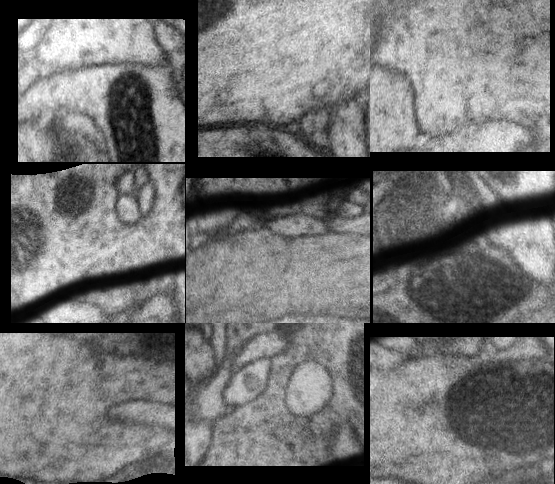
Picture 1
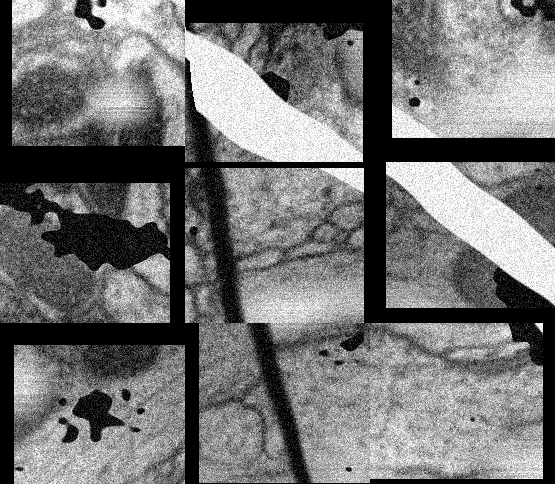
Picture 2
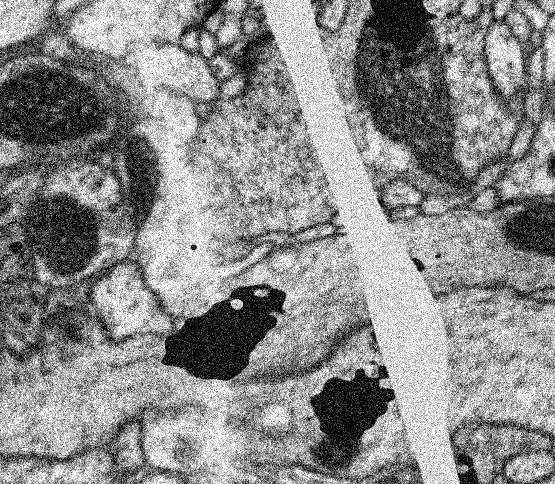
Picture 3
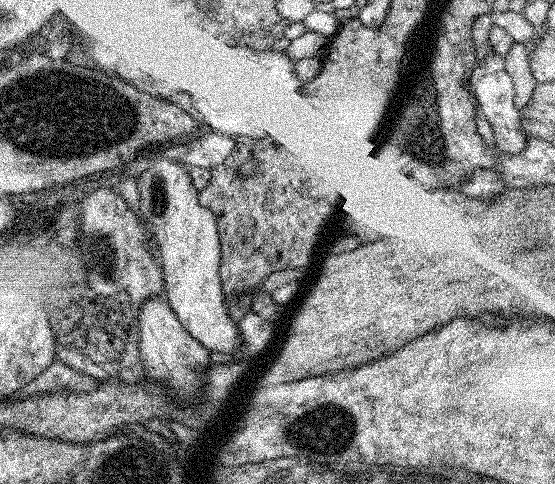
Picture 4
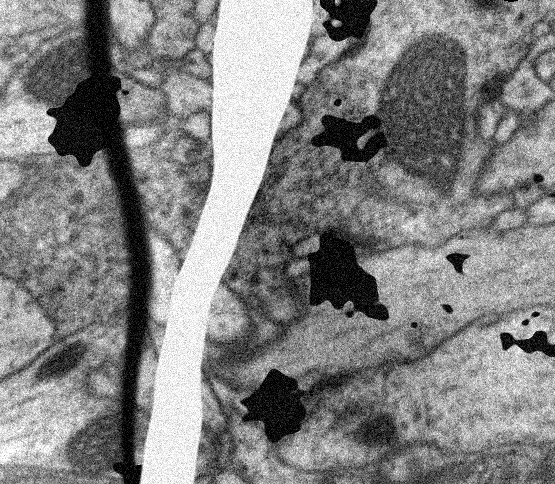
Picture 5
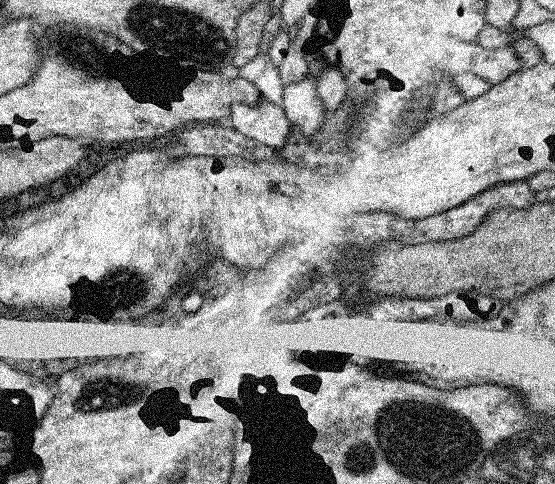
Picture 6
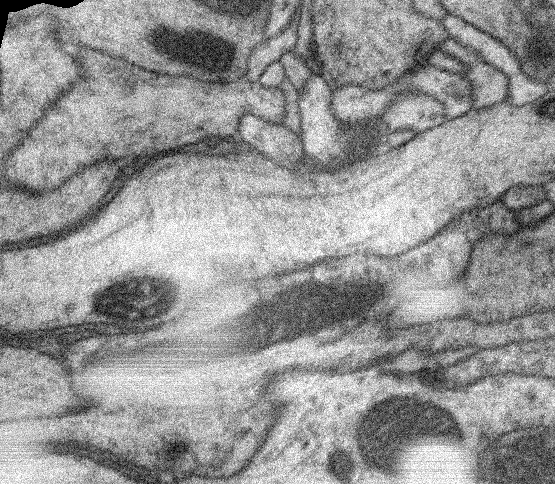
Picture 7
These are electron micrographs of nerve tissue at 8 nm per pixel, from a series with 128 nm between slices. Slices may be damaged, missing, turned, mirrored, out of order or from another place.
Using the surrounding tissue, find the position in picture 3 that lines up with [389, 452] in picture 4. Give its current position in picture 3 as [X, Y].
[400, 449]

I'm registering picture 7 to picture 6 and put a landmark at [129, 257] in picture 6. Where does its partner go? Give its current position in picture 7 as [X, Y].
[139, 266]

